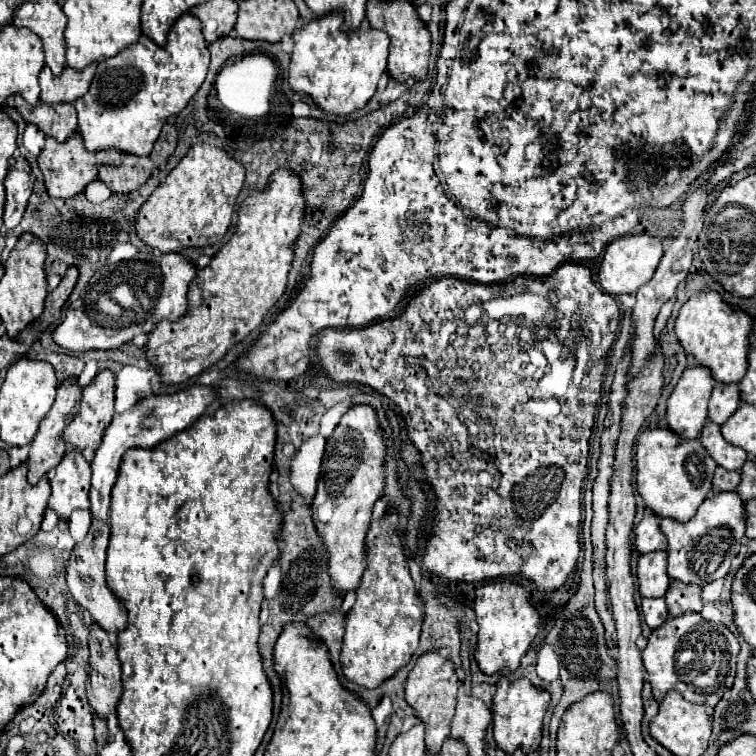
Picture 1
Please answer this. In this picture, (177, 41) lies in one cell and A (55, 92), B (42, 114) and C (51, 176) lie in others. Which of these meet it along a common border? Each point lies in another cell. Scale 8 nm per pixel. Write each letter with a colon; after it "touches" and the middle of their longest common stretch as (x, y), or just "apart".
A: touches (89, 85)
B: touches (76, 117)
C: touches (85, 147)

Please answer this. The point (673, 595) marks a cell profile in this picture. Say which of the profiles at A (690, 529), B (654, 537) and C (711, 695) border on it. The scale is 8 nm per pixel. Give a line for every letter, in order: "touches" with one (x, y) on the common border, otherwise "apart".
A: touches (686, 584)
B: apart
C: touches (683, 613)

